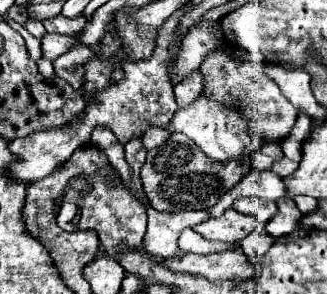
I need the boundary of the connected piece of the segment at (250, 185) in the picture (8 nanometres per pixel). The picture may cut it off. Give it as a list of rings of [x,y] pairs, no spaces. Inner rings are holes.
[[[250,170],[230,192],[226,192],[208,212],[210,216],[220,216],[226,208],[232,206],[234,200],[242,198],[242,196],[260,196],[260,198],[268,198],[272,202],[276,202],[278,198],[286,196],[286,186],[282,182],[280,176],[276,176],[274,172],[266,170],[266,172],[258,172],[258,170]]]

